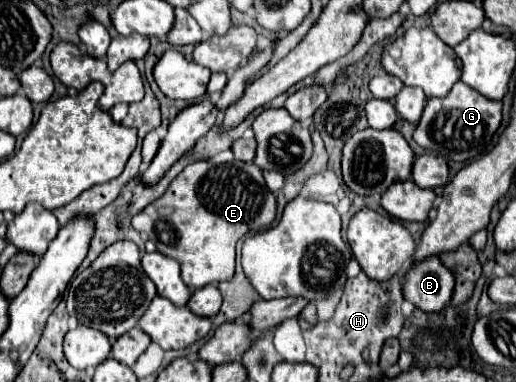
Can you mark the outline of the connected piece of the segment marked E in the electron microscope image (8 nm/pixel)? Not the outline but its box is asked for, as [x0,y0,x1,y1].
[131,161,275,289]

